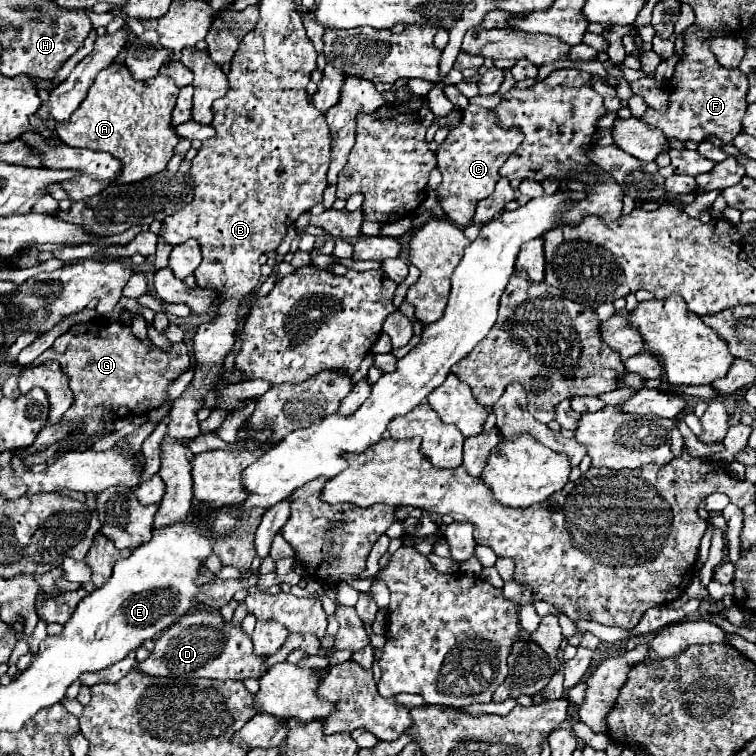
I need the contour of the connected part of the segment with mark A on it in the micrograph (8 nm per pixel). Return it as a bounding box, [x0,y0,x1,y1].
[55,65,179,185]

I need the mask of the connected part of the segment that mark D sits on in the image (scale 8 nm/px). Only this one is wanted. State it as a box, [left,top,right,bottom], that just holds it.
[137,611,265,679]

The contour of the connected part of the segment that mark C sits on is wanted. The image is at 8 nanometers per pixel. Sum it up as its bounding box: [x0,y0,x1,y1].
[437,104,523,227]

